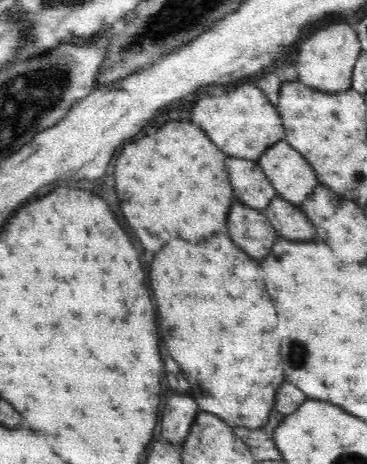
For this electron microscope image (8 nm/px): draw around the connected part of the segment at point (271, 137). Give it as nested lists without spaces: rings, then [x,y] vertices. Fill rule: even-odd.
[[[249,81],[235,83],[221,96],[207,95],[195,102],[191,118],[227,157],[257,161],[272,144],[285,140],[285,131],[275,105],[257,84]]]

